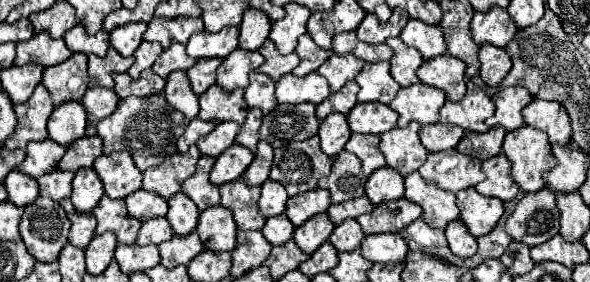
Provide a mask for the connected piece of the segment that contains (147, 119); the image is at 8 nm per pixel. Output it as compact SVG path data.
M162 94L146 98L124 98L118 102L118 108L108 118L96 122L98 136L104 142L104 154L126 150L140 170L156 166L164 162L164 158L176 154L176 140L184 134L186 126L188 122L184 120L184 116L172 110Z

